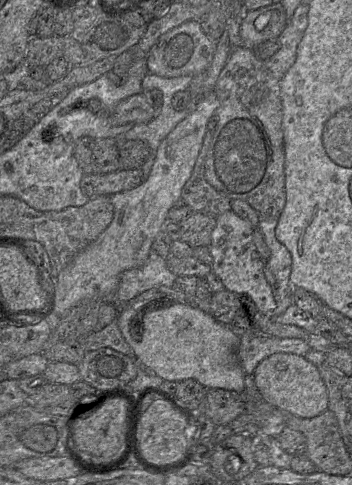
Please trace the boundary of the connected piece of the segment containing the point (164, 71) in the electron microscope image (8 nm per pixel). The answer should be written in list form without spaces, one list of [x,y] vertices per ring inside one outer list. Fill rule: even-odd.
[[[199,20],[186,21],[159,37],[147,55],[148,72],[165,78],[202,74],[210,66],[215,49],[216,42],[204,33]]]

